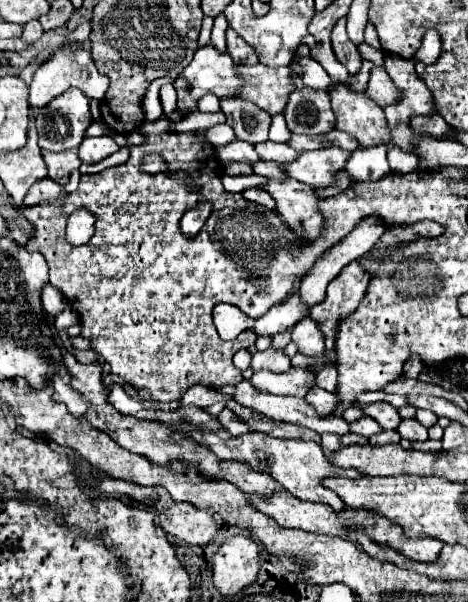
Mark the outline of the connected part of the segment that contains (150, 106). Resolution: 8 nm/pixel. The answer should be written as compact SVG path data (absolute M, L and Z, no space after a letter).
M165 76L162 78L154 79L152 83L150 83L150 87L148 87L148 91L144 93L144 97L142 97L142 111L144 111L144 121L142 123L154 123L154 121L158 121L160 117L162 117L162 105L160 105L160 87L164 85L164 83L172 84L174 81L173 78Z

